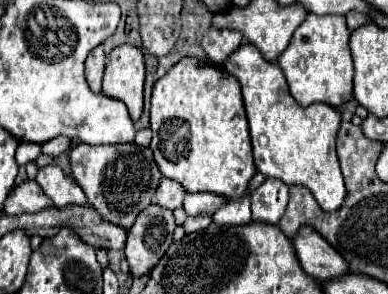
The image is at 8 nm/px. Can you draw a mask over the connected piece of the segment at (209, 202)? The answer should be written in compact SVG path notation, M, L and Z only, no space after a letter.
M200 192L200 194L186 194L182 208L188 216L200 216L200 214L212 216L222 204L226 204L226 198L208 194L208 192Z

